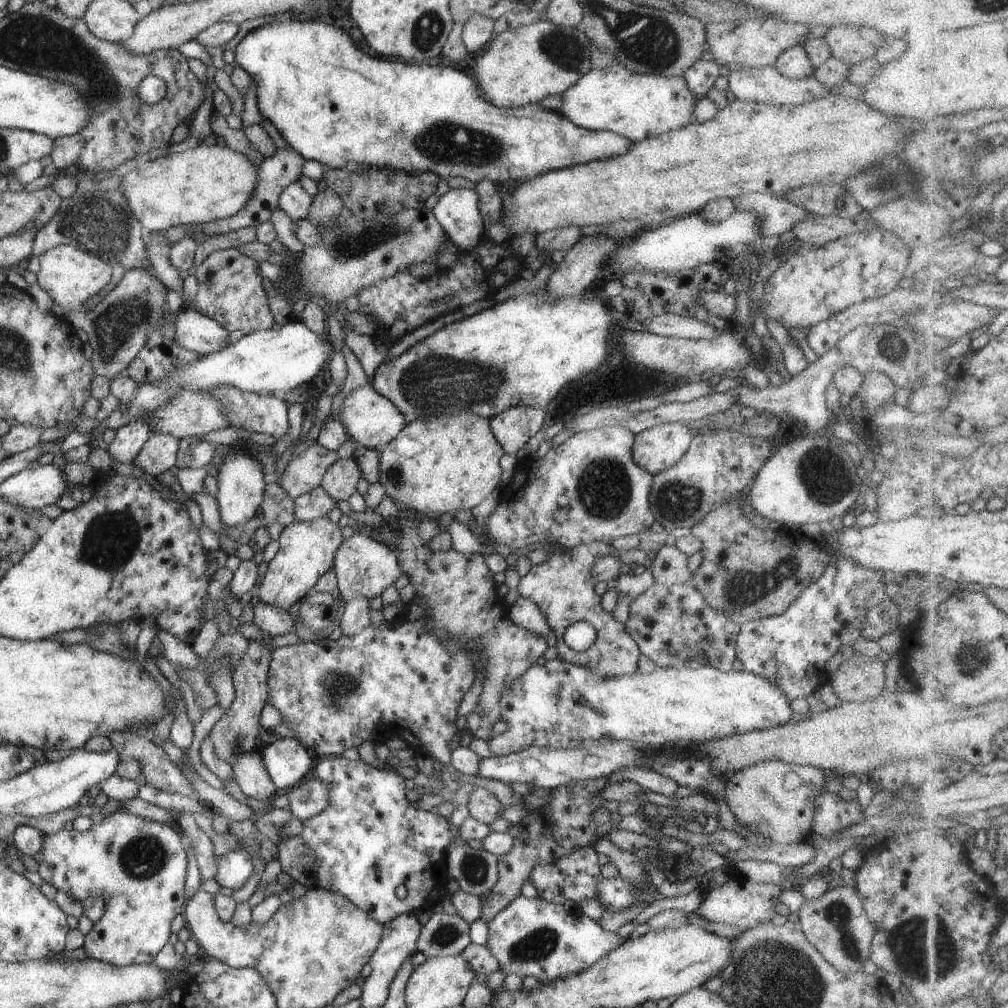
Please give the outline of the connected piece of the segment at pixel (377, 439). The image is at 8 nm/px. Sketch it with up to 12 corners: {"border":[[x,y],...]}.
{"border":[[369,386],[343,398],[335,419],[357,445],[377,450],[406,425]]}

